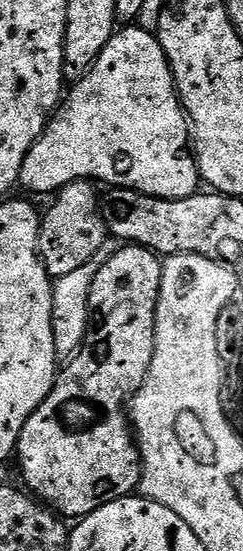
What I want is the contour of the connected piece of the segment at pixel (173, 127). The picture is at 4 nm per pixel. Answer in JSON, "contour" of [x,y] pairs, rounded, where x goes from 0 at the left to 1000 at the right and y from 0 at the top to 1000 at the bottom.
{"contour":[[[564,44],[486,53],[379,120],[321,142],[333,143],[317,158],[288,171],[280,165],[185,238],[111,276],[78,325],[91,339],[103,336],[152,352],[214,354],[296,330],[395,327],[436,330],[449,341],[564,345],[642,359],[765,359],[815,350],[819,318],[811,289],[786,270],[786,223],[745,192],[712,127],[642,60],[580,54]]]}

